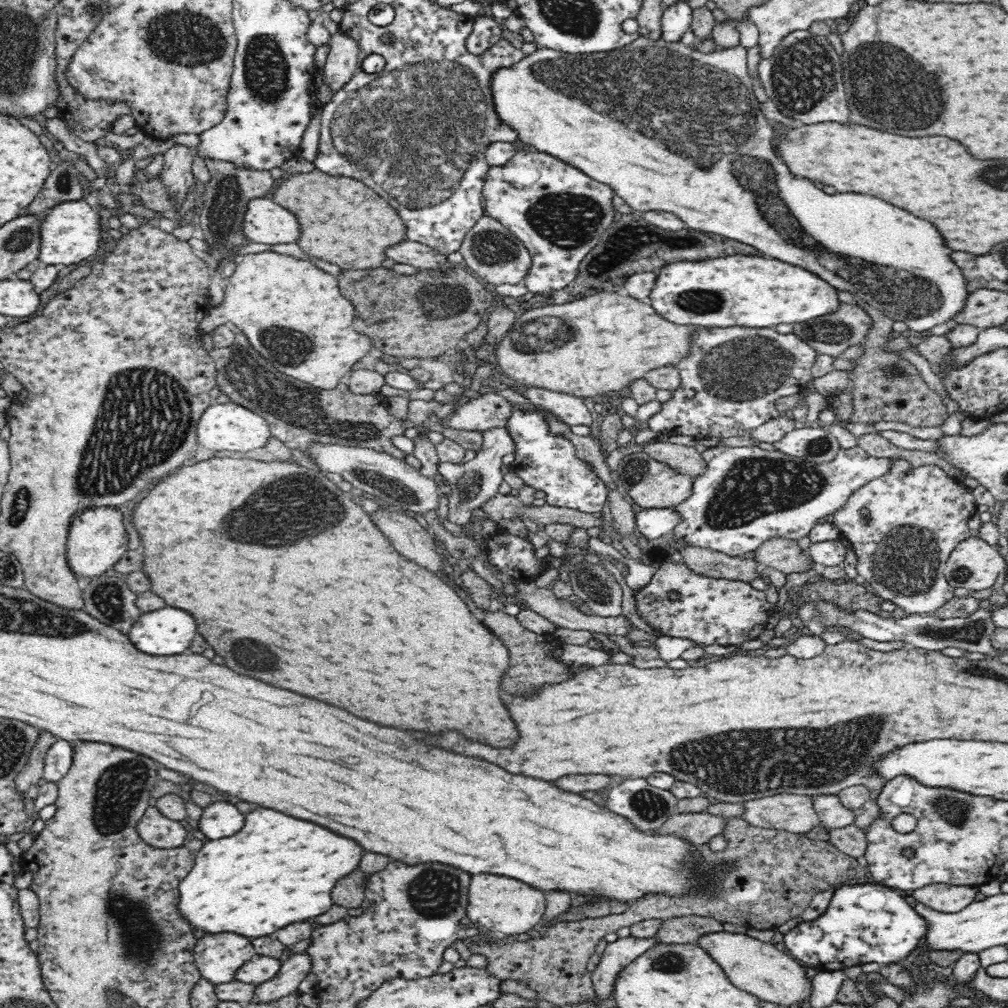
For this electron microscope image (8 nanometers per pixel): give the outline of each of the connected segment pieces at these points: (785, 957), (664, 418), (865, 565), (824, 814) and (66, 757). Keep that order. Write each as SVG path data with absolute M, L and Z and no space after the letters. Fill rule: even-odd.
M728 931L702 933L695 944L702 946L706 950L706 954L710 954L710 958L722 968L722 972L730 984L753 994L759 1000L789 1006L792 1002L809 998L811 983L806 980L802 964L787 952L780 951L778 946L762 942L746 933Z
M700 326L688 336L687 353L679 360L681 385L672 393L670 400L662 402L660 410L650 416L645 426L652 430L661 430L663 434L684 434L695 439L710 438L750 438L754 428L768 420L780 416L775 408L777 401L783 397L800 393L812 377L812 364L817 352L798 335L778 334L772 328L754 330L754 327L728 326L706 329Z
M900 458L886 476L880 476L861 490L856 490L846 506L833 515L833 524L850 543L857 556L857 576L867 582L872 592L882 600L900 606L908 614L928 614L954 601L953 588L944 580L945 561L960 542L971 538L968 520L975 514L977 506L971 489L956 483L939 467L912 467ZM862 508L868 510L865 516L862 515Z
M818 793L809 797L812 801L812 809L825 827L842 828L854 824L854 812L844 809L836 794Z
M57 739L57 742L54 742L46 752L43 778L57 784L70 771L73 758L74 748L71 743L64 739Z

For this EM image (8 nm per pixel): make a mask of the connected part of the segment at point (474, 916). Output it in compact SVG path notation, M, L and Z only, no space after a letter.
M476 874L472 876L468 893L466 916L474 922L480 922L492 935L520 934L536 926L544 917L546 894L526 882L498 874Z

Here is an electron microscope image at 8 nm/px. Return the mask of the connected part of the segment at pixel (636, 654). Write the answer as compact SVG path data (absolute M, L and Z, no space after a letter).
M606 634L608 640L612 640L618 647L620 652L630 656L629 664L636 668L654 669L668 668L668 661L662 659L658 649L653 646L644 647L637 643L633 643L622 635Z

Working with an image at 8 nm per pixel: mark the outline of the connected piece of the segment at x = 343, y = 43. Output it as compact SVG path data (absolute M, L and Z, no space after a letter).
M340 32L329 38L329 46L328 59L320 72L329 93L334 95L354 76L359 65L358 47L353 38Z

